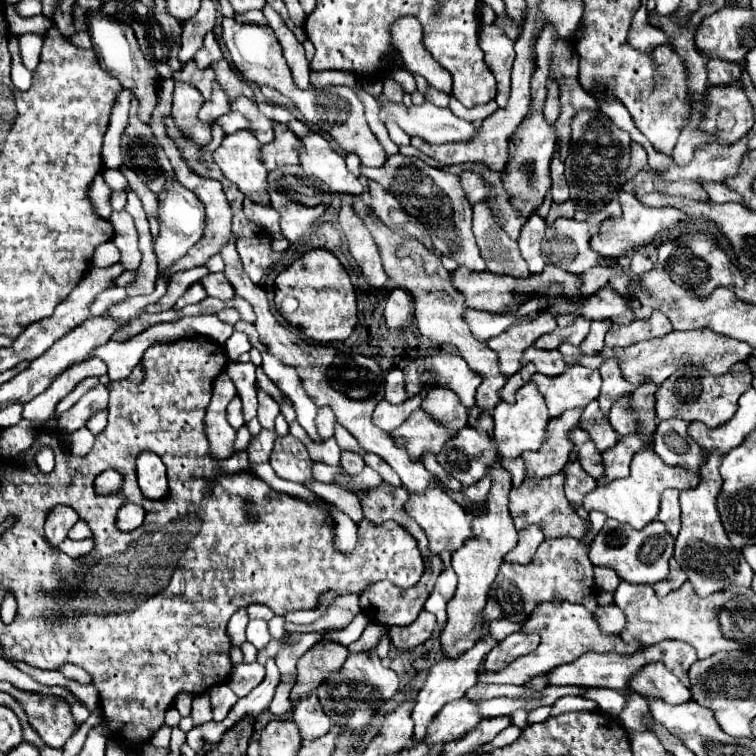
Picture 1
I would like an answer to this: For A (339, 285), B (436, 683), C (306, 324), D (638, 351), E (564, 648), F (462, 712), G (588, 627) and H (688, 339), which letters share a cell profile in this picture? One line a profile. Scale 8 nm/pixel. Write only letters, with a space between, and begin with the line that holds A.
A C
B
D H
E G
F

